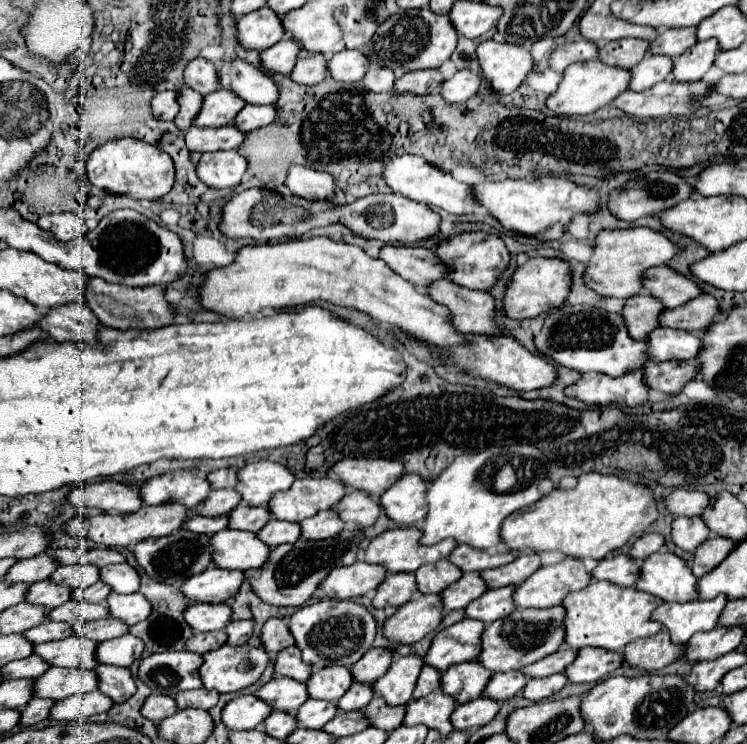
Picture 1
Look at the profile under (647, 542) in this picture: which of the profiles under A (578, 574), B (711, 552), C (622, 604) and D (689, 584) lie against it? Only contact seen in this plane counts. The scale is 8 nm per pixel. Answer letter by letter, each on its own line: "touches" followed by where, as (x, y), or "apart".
A: apart
B: apart
C: apart
D: touches (651, 554)

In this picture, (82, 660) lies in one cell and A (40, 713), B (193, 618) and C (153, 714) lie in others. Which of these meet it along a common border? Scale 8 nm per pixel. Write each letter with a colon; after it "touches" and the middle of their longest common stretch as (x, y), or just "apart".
A: apart
B: apart
C: apart

